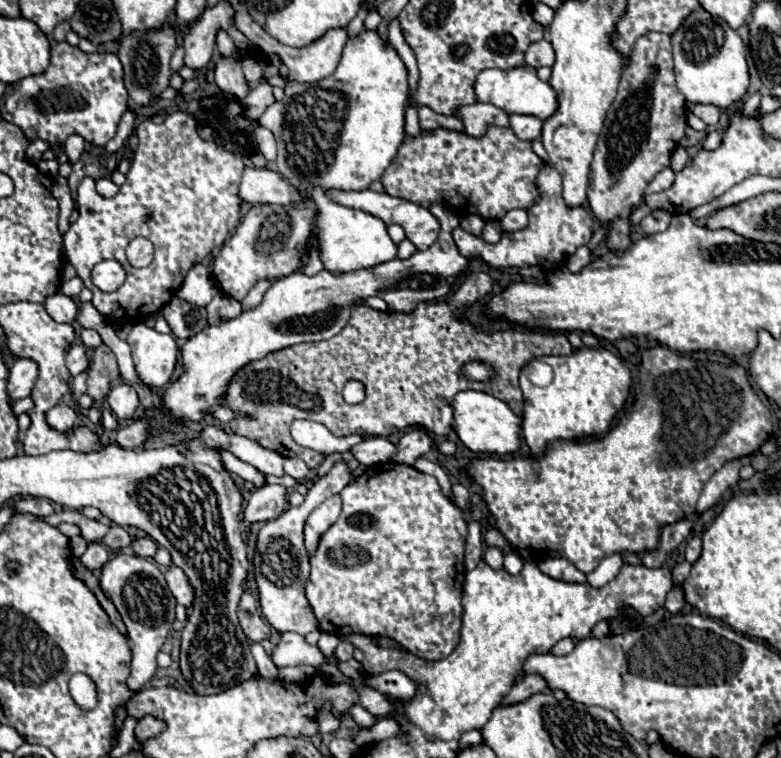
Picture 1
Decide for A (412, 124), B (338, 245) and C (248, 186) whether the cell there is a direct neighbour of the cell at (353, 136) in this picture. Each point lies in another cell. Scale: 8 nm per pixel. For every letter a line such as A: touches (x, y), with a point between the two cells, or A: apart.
A: touches (404, 118)
B: touches (314, 187)
C: touches (291, 184)

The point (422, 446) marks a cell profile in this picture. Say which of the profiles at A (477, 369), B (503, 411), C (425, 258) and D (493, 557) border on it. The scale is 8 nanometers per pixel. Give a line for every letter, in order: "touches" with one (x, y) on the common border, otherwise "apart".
A: apart
B: apart
C: apart
D: apart

